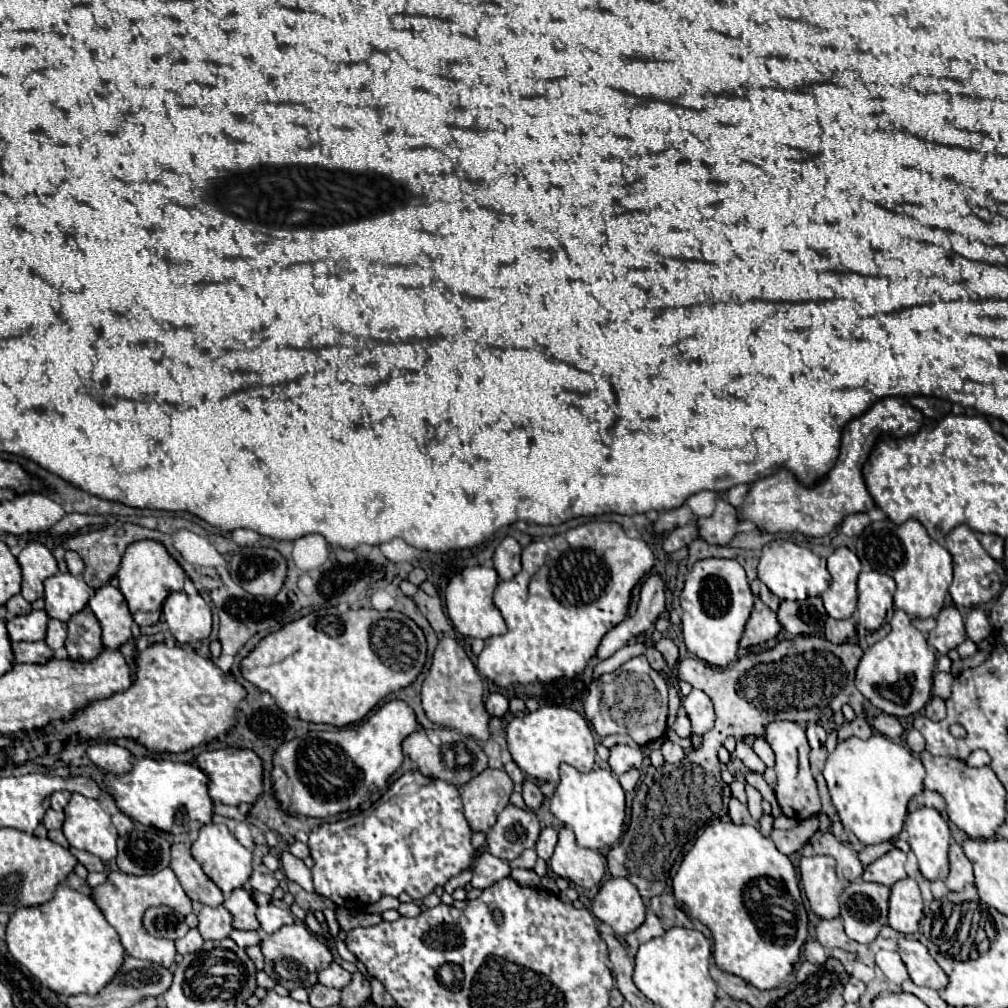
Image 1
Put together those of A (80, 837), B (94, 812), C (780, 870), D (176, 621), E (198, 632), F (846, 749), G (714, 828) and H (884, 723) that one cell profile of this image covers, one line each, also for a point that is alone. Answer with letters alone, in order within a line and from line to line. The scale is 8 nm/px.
A B
C G
D E
F
H

